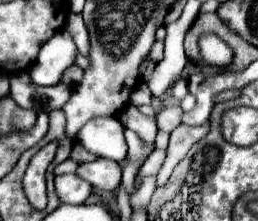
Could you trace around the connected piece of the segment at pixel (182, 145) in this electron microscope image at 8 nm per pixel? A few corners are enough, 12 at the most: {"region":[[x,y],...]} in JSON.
{"region":[[180,124],[170,134],[166,160],[156,174],[156,188],[166,184],[190,146],[208,132]]}

